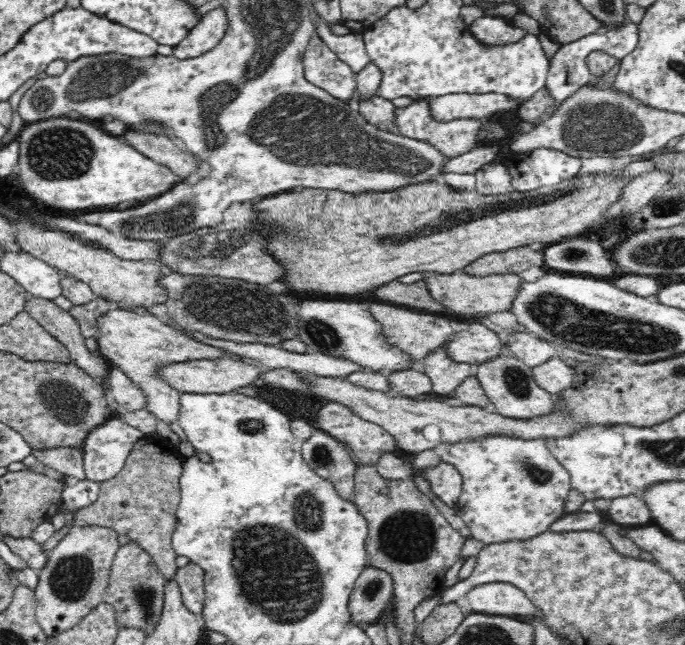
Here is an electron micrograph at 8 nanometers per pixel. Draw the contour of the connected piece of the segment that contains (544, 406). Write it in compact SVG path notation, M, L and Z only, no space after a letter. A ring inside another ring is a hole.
M504 353L492 360L486 360L482 364L474 366L473 376L482 386L484 393L494 404L497 414L528 420L534 416L550 414L554 410L554 396L540 388L533 378L533 368L527 366L522 360L515 358L512 354Z

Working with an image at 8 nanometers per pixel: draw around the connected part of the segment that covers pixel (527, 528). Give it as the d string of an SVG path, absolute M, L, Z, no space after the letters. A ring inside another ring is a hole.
M488 436L482 440L440 444L434 452L462 473L463 494L454 508L470 528L471 536L485 544L542 534L566 514L564 504L571 490L571 475L552 454L546 439Z

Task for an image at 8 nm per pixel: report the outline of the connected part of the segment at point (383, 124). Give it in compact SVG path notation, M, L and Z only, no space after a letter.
M374 96L370 100L357 98L353 101L353 105L372 126L382 132L403 135L398 123L396 123L396 107L391 100L386 100L380 96Z

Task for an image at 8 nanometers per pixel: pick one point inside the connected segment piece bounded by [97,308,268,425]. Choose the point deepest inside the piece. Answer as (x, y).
(138, 345)

